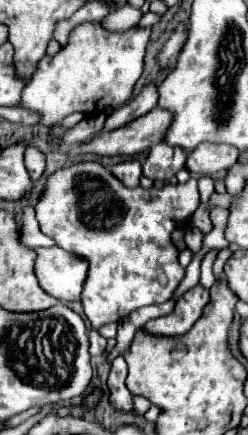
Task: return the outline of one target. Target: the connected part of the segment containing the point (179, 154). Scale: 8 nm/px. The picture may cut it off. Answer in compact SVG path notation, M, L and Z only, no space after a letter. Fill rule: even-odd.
M157 143L149 149L147 159L143 161L143 175L151 181L171 181L177 171L185 167L185 159L187 155L183 149Z

